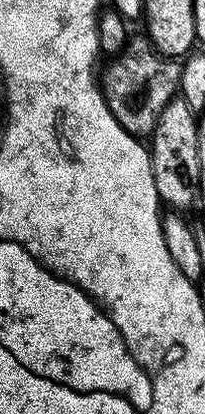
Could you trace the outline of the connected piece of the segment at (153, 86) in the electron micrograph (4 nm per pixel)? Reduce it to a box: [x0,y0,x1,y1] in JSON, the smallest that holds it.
[99,46,179,138]

